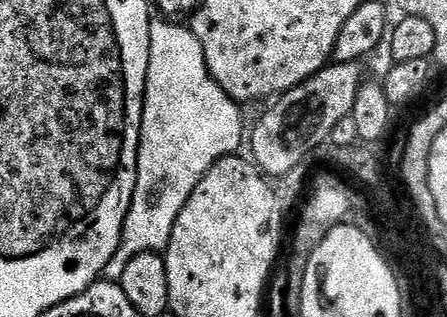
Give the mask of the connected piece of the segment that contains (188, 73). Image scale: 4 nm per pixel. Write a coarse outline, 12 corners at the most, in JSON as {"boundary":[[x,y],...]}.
{"boundary":[[155,17],[136,188],[104,278],[157,254],[244,142],[189,25]]}

